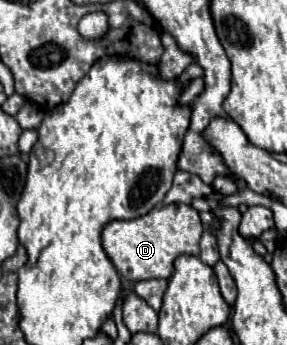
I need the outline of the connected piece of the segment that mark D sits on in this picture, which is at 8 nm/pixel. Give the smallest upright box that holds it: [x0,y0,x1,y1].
[102,205,202,283]

